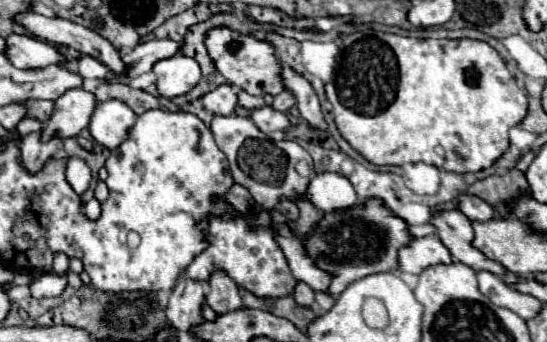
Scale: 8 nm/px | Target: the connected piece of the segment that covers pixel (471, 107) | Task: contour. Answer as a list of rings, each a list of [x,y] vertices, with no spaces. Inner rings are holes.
[[[356,31],[340,39],[340,47],[344,47],[340,61],[336,63],[336,77],[326,83],[326,97],[332,103],[332,115],[338,131],[342,137],[370,163],[374,165],[404,165],[404,163],[428,163],[444,171],[454,173],[466,173],[466,171],[480,171],[490,167],[506,149],[508,149],[508,129],[518,125],[522,121],[522,115],[526,115],[526,95],[522,89],[518,89],[512,73],[506,69],[506,63],[498,55],[496,49],[492,49],[484,41],[476,39],[412,39],[396,33],[384,33],[384,31]],[[456,153],[464,157],[464,161],[456,159]]]

